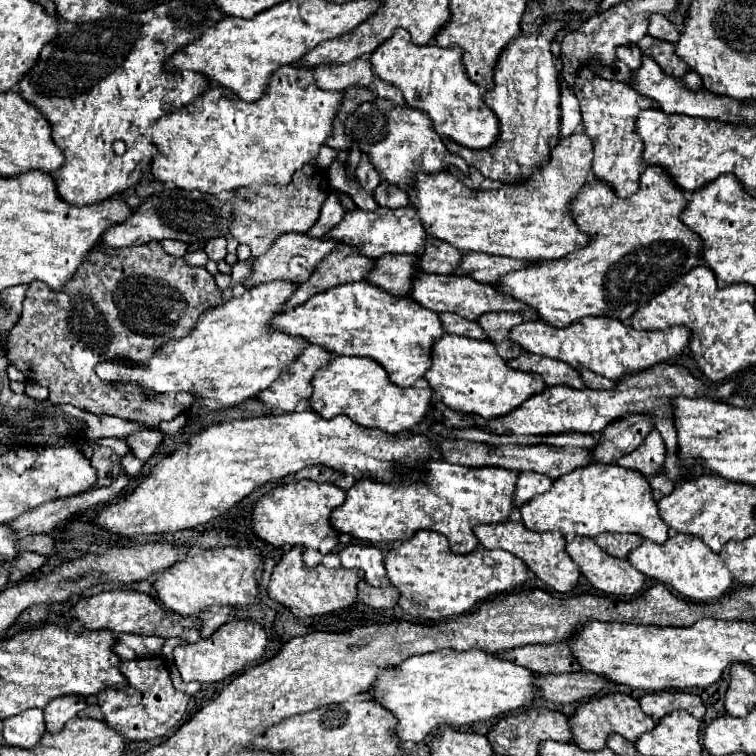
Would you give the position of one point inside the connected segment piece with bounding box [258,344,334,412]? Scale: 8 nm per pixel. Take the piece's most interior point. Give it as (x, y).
(294, 384)

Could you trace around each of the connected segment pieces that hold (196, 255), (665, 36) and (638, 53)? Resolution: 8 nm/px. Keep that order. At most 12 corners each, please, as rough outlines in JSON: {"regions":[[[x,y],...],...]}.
{"regions":[[[204,250],[184,256],[190,266],[206,266],[210,258]],[[650,16],[648,34],[676,42],[682,34],[666,16]],[[638,46],[616,48],[616,58],[632,70],[642,66],[642,50]]]}

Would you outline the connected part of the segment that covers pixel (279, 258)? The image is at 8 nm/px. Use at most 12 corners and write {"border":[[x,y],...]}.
{"border":[[280,236],[254,262],[244,286],[300,284],[338,242]]}

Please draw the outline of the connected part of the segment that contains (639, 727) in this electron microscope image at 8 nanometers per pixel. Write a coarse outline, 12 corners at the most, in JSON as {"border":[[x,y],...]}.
{"border":[[628,694],[584,702],[574,744],[602,750],[610,734],[636,742],[656,722]]}

